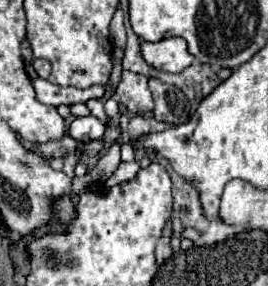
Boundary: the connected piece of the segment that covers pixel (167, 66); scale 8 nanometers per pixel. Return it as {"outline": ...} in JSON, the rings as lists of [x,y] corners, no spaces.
{"outline":[[[171,37],[157,43],[143,43],[143,59],[155,69],[179,73],[187,69],[195,57],[187,51],[187,41],[183,37]]]}

